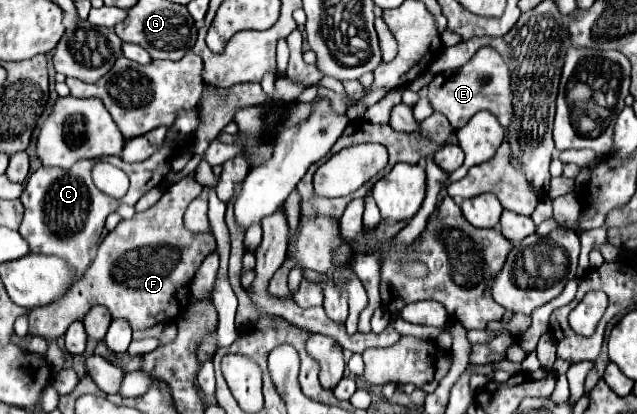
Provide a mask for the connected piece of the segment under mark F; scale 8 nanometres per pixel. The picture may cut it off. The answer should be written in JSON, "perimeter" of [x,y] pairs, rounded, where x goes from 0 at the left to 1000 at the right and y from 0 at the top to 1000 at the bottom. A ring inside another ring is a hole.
{"perimeter":[[[289,425],[283,440],[270,444],[257,473],[229,512],[214,512],[204,531],[192,531],[154,594],[154,614],[141,647],[132,657],[132,667],[110,691],[110,700],[91,720],[91,729],[82,729],[78,739],[60,739],[53,749],[44,749],[47,763],[47,807],[63,807],[66,816],[94,816],[107,797],[107,787],[119,773],[129,773],[135,754],[157,734],[166,739],[176,758],[176,768],[195,768],[204,778],[207,797],[226,797],[235,787],[245,787],[248,778],[270,773],[283,763],[283,754],[292,749],[298,725],[298,681],[317,638],[317,628],[339,599],[339,580],[333,565],[301,565],[289,551],[289,512],[295,493],[317,464],[317,449],[298,430]]]}

